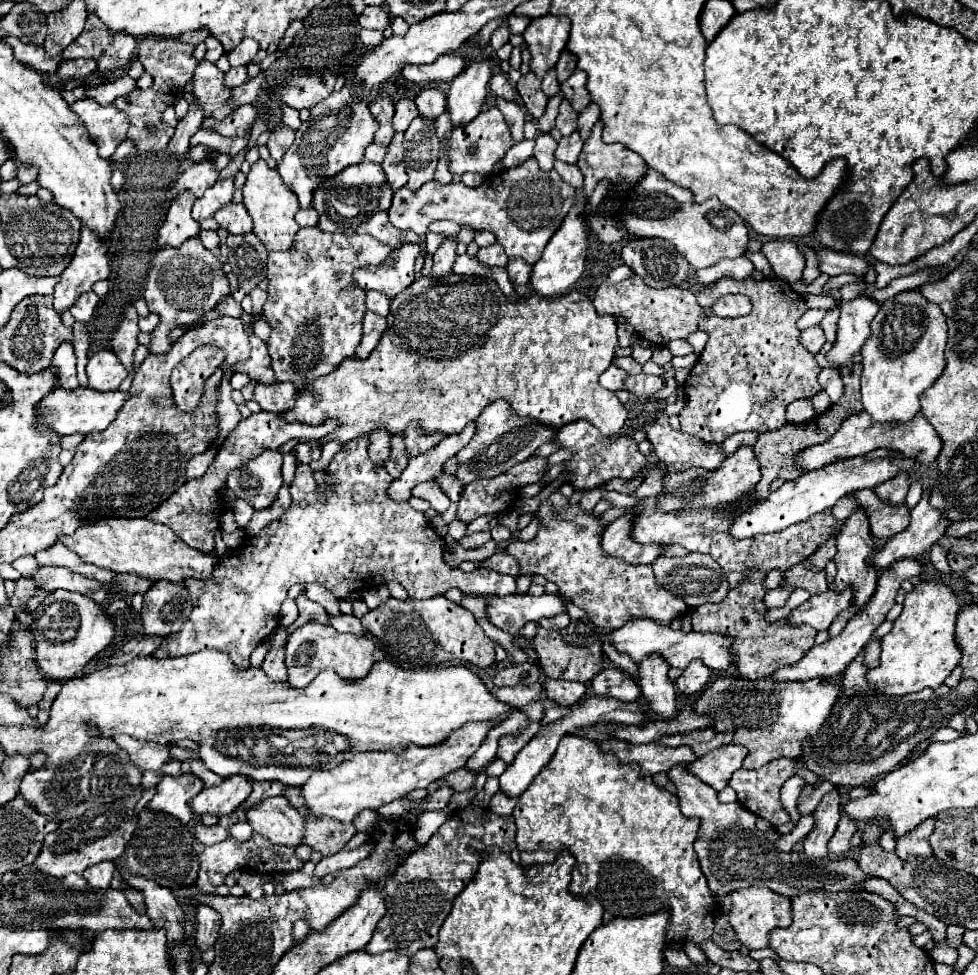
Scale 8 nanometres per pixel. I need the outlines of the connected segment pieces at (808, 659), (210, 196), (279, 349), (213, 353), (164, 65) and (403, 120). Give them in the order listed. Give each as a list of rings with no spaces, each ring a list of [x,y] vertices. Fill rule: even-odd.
[[[904,559],[904,561],[896,561],[892,567],[884,569],[878,577],[878,585],[876,585],[876,595],[872,595],[868,607],[864,607],[864,611],[856,613],[848,625],[842,629],[840,635],[836,637],[830,637],[826,643],[822,645],[814,645],[798,663],[794,665],[788,665],[784,669],[778,669],[770,679],[772,681],[810,681],[810,679],[816,679],[816,677],[836,677],[840,675],[848,665],[850,661],[862,651],[862,647],[870,641],[872,633],[876,631],[876,627],[886,619],[886,613],[892,609],[894,605],[894,597],[896,597],[896,591],[900,589],[900,583],[904,579],[910,579],[910,577],[916,577],[924,571],[924,565],[918,561],[918,559]]]
[[[234,177],[218,179],[214,187],[210,187],[200,199],[196,199],[192,217],[198,221],[212,217],[222,205],[228,205],[232,201],[232,193],[234,193]]]
[[[304,227],[296,235],[296,241],[294,241],[294,249],[292,251],[268,253],[268,301],[264,305],[264,315],[266,315],[268,323],[272,325],[272,333],[270,333],[270,339],[266,341],[266,345],[268,345],[268,353],[272,357],[272,369],[274,369],[278,381],[292,381],[302,391],[302,389],[308,389],[320,375],[332,373],[346,357],[354,357],[354,349],[358,347],[360,337],[362,337],[362,317],[366,313],[366,305],[364,305],[364,291],[354,285],[352,273],[354,273],[356,267],[370,267],[370,265],[384,263],[384,259],[388,257],[390,251],[392,249],[388,245],[380,243],[372,235],[352,235],[352,237],[348,237],[348,235],[342,235],[342,233],[324,233],[318,227]]]
[[[204,345],[194,349],[184,361],[174,367],[170,383],[178,409],[190,413],[198,407],[206,379],[222,365],[222,361],[224,351]]]
[[[142,39],[140,41],[138,61],[154,77],[154,83],[146,91],[136,89],[114,101],[120,111],[130,115],[128,139],[132,139],[140,151],[166,149],[170,137],[174,135],[174,127],[170,127],[168,123],[162,121],[162,113],[182,97],[186,83],[192,79],[194,69],[198,65],[198,61],[194,59],[192,53],[194,53],[194,47],[188,43],[182,43],[178,39]]]
[[[402,97],[396,101],[396,115],[394,115],[394,131],[406,131],[408,123],[418,115],[416,103],[412,97]]]

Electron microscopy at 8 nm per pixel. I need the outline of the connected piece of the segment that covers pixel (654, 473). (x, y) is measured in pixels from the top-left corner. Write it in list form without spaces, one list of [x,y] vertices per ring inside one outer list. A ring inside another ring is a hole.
[[[652,469],[648,473],[648,477],[642,481],[642,485],[636,489],[636,497],[658,497],[664,493],[664,485],[662,485],[662,479],[664,479],[666,471],[664,469]]]

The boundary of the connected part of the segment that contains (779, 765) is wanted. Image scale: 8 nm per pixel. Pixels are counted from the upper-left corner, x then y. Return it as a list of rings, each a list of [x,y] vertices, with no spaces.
[[[780,757],[780,759],[774,759],[772,763],[766,763],[766,765],[760,767],[760,769],[752,769],[752,771],[748,771],[748,769],[738,769],[738,771],[732,775],[732,779],[730,779],[730,787],[736,791],[738,803],[744,805],[748,811],[752,811],[756,817],[766,819],[766,821],[768,821],[772,827],[776,827],[776,831],[780,831],[782,835],[788,835],[788,833],[796,827],[796,823],[790,819],[788,811],[784,809],[784,805],[782,805],[782,801],[780,801],[780,789],[782,789],[782,785],[784,785],[784,781],[790,779],[792,775],[796,775],[796,765],[794,765],[794,763],[796,763],[794,759],[784,759],[784,757]]]

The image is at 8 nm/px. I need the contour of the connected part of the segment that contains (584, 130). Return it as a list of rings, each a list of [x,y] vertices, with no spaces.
[[[590,103],[582,113],[578,113],[578,133],[584,141],[590,137],[590,131],[598,119],[600,119],[600,111],[596,103]]]

